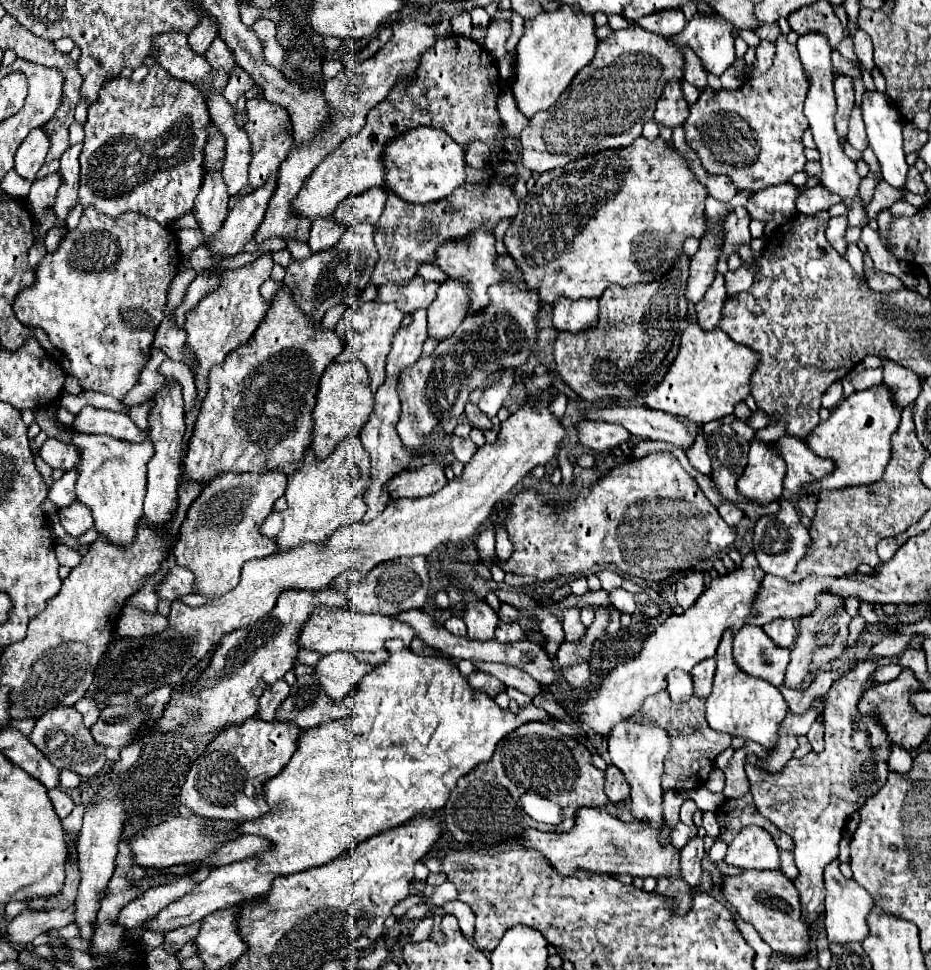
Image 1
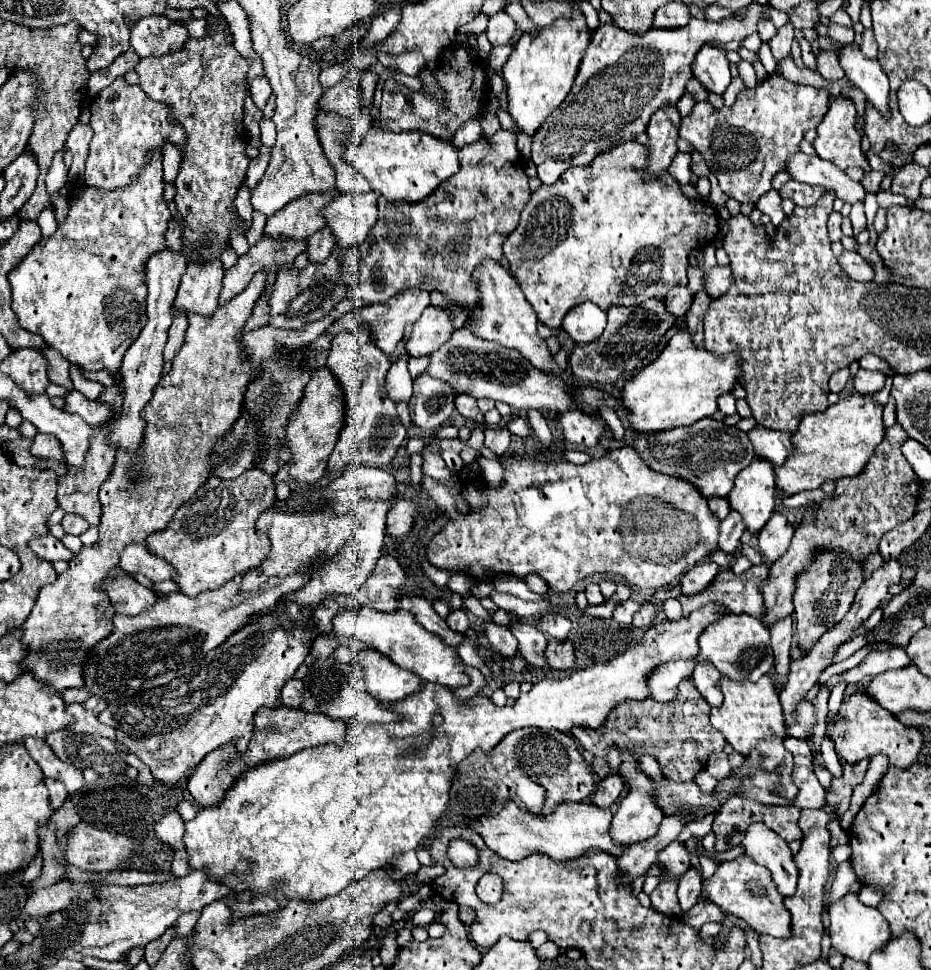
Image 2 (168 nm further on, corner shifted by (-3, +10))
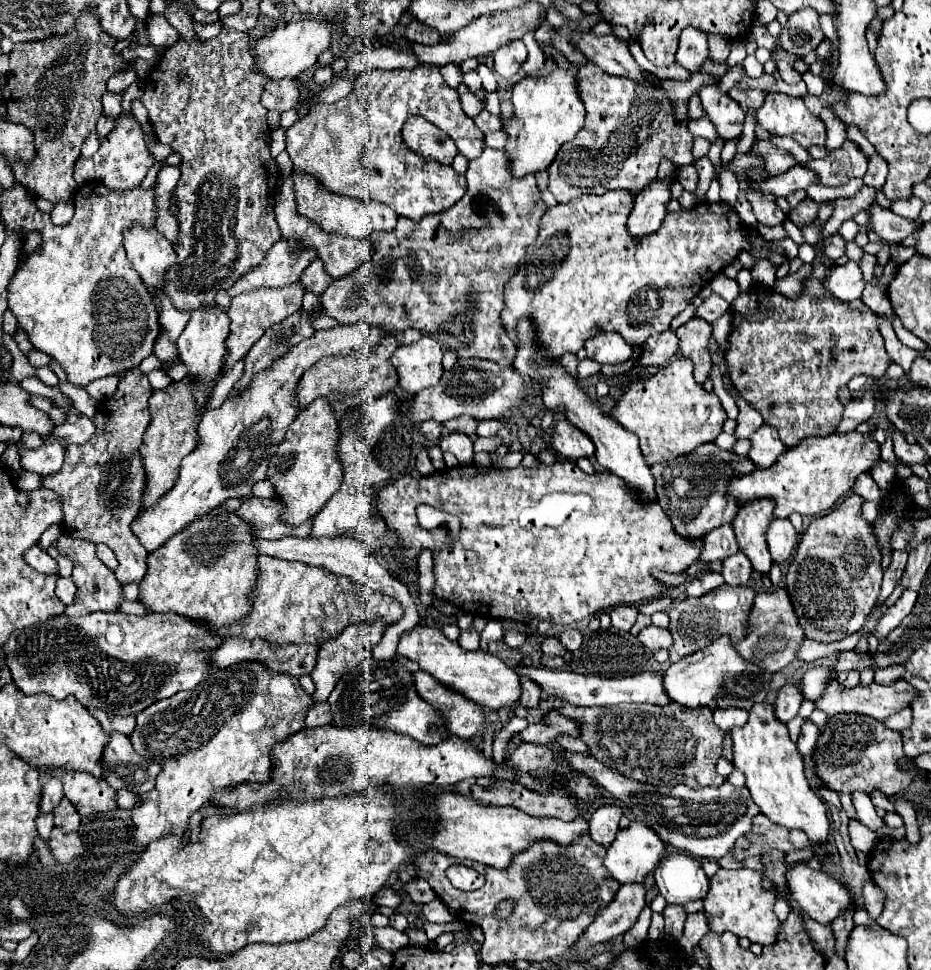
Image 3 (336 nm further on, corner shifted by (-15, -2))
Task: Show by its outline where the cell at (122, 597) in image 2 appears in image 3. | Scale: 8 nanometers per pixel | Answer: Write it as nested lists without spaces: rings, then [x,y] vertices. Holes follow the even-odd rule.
[[[62,534],[58,538],[58,548],[60,548],[60,554],[66,554],[72,562],[74,562],[74,572],[72,572],[72,580],[76,584],[76,600],[66,606],[66,614],[70,616],[80,616],[80,614],[90,614],[90,612],[96,612],[96,610],[104,610],[104,612],[112,612],[112,610],[118,610],[122,600],[124,600],[124,590],[122,590],[122,584],[116,580],[114,576],[114,570],[110,570],[108,566],[104,566],[98,556],[96,556],[96,544],[92,542],[84,542],[84,540],[78,540],[78,538],[70,538],[66,534]]]

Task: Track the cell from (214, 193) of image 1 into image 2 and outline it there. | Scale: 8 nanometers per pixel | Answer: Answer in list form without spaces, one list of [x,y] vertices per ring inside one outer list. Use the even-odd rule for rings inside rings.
[[[198,262],[186,268],[182,276],[174,310],[182,314],[200,314],[210,318],[218,308],[218,294],[222,282],[222,262]]]

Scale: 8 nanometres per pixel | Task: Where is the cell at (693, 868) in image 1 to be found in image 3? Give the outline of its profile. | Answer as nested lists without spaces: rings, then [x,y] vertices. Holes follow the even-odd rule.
[[[704,910],[694,912],[694,914],[688,914],[686,928],[684,928],[684,934],[680,938],[680,948],[686,954],[692,954],[692,948],[700,942],[700,938],[704,938],[706,932],[708,932],[708,920],[706,920]]]

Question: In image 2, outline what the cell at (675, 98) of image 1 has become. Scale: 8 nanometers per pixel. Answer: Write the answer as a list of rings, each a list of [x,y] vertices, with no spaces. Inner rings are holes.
[[[664,106],[664,110],[658,110],[650,124],[648,124],[648,166],[646,170],[652,176],[666,174],[672,158],[676,156],[676,140],[678,140],[678,126],[680,126],[680,114],[676,106]]]

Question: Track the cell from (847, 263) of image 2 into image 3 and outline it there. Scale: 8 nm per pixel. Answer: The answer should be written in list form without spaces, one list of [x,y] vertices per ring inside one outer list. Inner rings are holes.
[[[846,262],[844,266],[836,266],[828,276],[828,288],[832,290],[832,294],[836,294],[836,298],[844,302],[852,302],[860,298],[864,292],[864,286],[866,282],[856,262]]]

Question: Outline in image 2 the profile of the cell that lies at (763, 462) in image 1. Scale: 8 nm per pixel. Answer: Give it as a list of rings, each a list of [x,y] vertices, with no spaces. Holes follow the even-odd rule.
[[[754,458],[754,462],[738,474],[734,488],[728,494],[730,508],[742,516],[742,522],[752,536],[758,536],[772,516],[776,500],[774,494],[776,484],[772,464],[762,458]]]

